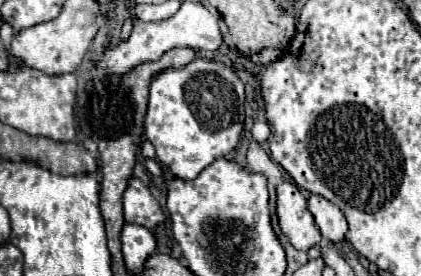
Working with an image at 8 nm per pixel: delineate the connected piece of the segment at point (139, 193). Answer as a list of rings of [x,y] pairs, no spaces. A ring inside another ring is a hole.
[[[135,176],[129,178],[127,188],[123,192],[123,210],[125,210],[125,222],[141,224],[145,228],[157,226],[165,220],[157,200],[151,196],[149,188]]]

